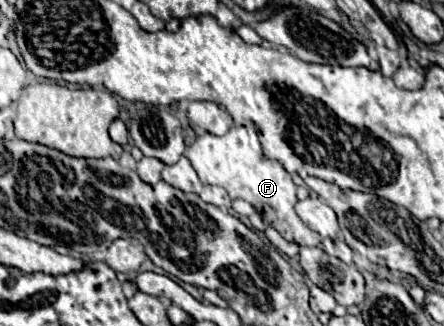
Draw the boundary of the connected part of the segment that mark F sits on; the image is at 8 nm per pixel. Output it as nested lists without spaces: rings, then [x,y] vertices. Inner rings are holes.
[[[234,126],[224,136],[214,134],[200,134],[192,146],[186,150],[188,160],[192,162],[194,170],[198,172],[202,184],[216,184],[222,186],[230,198],[242,198],[250,202],[264,218],[264,222],[276,228],[288,242],[296,242],[300,246],[320,246],[322,238],[312,232],[294,212],[296,204],[296,184],[286,168],[276,160],[264,160],[258,138],[244,128]]]

